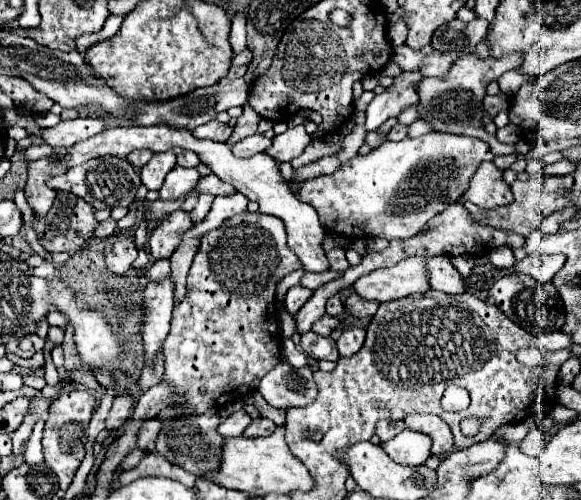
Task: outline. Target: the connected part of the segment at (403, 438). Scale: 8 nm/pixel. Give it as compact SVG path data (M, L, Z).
M403 429L393 441L381 445L399 465L421 465L431 457L431 439L419 431Z

